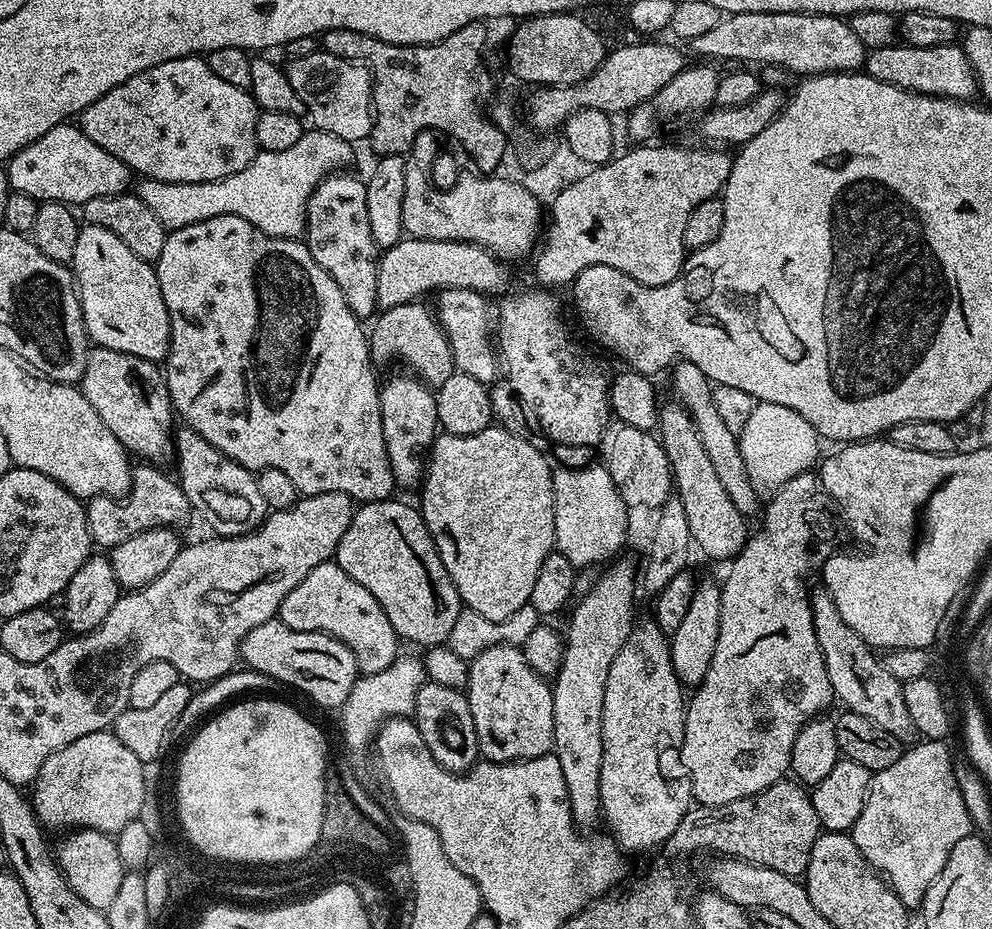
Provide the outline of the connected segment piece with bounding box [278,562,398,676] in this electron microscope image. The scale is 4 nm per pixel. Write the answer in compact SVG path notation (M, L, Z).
M334 562L314 566L314 570L286 594L278 619L290 626L290 630L324 632L340 640L354 654L357 669L365 676L386 670L398 655L396 631L390 626L390 618L386 618L386 610L378 606L378 598L374 598L366 586L354 582L354 578Z

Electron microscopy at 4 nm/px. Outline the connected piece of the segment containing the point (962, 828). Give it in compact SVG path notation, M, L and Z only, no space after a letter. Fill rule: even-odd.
M944 740L913 743L905 747L894 766L875 773L866 806L862 806L862 814L858 814L850 829L862 858L883 875L894 894L910 910L923 905L926 890L942 874L950 850L974 832L955 781L954 756L948 753L946 745Z

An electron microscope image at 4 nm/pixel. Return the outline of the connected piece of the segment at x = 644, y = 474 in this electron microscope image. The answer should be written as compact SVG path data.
M617 420L611 421L604 429L600 450L605 453L602 457L605 468L628 507L640 506L656 510L671 495L674 484L671 464L665 454L664 445L652 432L639 430L638 427Z

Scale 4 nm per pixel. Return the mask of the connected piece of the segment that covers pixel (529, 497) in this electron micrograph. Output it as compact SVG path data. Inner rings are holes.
M489 426L486 430L469 436L437 435L436 439L432 441L422 487L419 489L419 492L421 491L420 501L418 501L420 515L424 517L426 526L430 530L432 541L435 542L438 554L442 558L442 566L446 566L446 574L450 574L450 578L458 590L461 605L467 611L482 614L482 618L490 618L490 622L502 622L529 607L530 590L534 590L534 581L538 578L538 569L542 566L542 562L546 562L546 558L556 547L556 527L554 526L556 495L554 494L554 482L552 481L554 468L553 465L548 465L547 458L530 441L523 440L520 436L523 435L516 432L507 432L499 426Z

